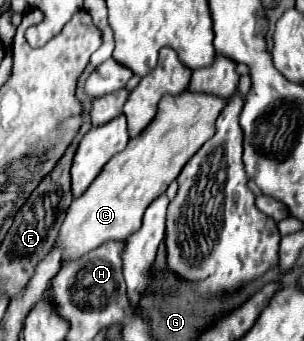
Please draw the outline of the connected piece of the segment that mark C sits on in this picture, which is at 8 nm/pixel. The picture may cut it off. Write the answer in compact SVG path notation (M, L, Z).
M194 91L164 95L152 123L124 151L114 155L84 195L70 205L56 243L64 251L64 259L86 255L106 241L124 241L136 233L146 207L168 189L184 163L216 133L214 121L226 105L228 99Z

